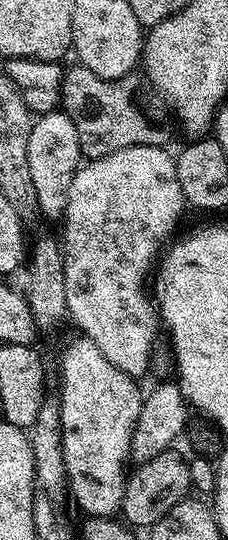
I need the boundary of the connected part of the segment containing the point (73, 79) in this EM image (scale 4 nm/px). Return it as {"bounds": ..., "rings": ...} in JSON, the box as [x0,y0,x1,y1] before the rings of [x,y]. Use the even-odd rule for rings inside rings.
{"bounds":[61,66,159,160],"rings":[[[69,66],[61,80],[61,109],[77,129],[80,152],[88,160],[100,159],[130,147],[158,147],[159,131],[147,120],[147,115],[135,104],[130,82],[97,77],[93,69]]]}

